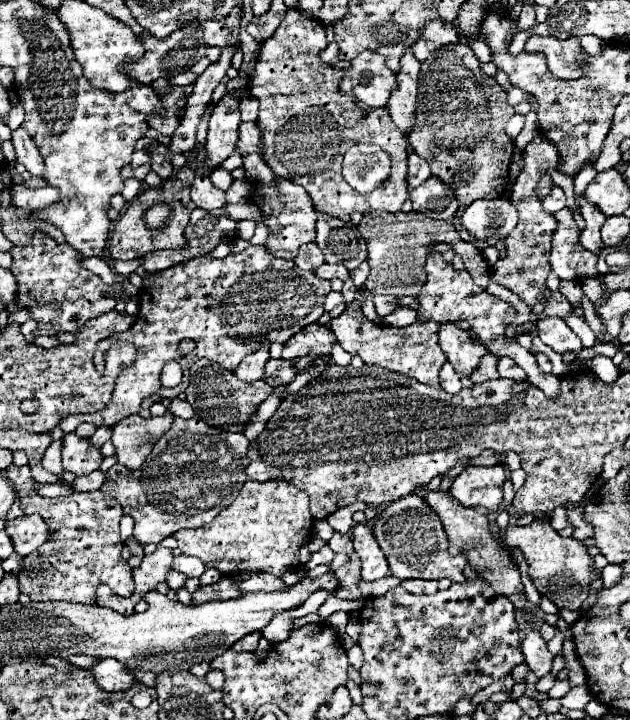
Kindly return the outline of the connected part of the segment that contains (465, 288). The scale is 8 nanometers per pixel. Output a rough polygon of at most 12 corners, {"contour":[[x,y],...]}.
{"contour":[[427,250],[418,320],[468,322],[490,354],[512,358],[548,398],[560,378],[506,336],[514,306]]}

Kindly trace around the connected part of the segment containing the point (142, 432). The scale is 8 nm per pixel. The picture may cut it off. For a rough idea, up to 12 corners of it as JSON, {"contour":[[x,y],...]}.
{"contour":[[172,412],[160,418],[132,414],[114,426],[118,462],[140,468],[150,438],[170,428]]}

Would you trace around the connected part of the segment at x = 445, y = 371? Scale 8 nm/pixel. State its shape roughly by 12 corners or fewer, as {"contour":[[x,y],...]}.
{"contour":[[452,364],[440,368],[440,386],[450,394],[460,392],[460,378]]}

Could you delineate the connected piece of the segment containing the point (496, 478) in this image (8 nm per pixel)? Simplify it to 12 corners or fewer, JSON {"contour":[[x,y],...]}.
{"contour":[[502,464],[466,466],[450,486],[462,506],[496,512],[506,474]]}

